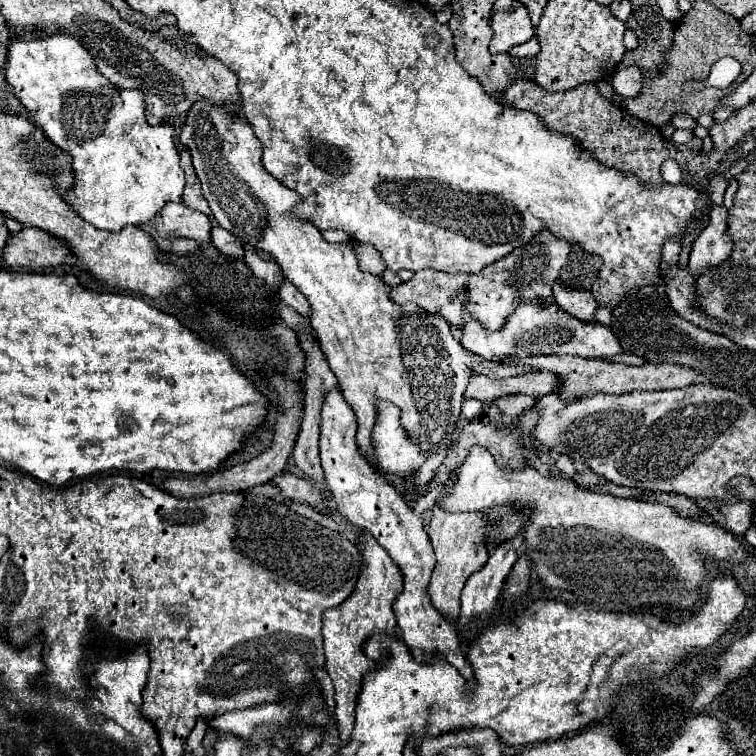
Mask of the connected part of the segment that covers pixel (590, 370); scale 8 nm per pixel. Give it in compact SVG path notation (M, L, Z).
M529 356L529 358L507 358L509 364L527 364L537 370L551 370L561 376L563 398L581 398L583 394L603 392L603 394L625 394L633 390L669 390L669 388L685 388L695 382L697 372L693 368L685 368L679 364L643 364L643 366L627 366L605 360L587 360L579 356Z

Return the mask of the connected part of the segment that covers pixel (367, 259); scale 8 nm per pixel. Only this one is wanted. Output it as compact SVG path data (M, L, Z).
M355 242L355 252L357 252L357 258L359 258L359 266L361 266L361 270L371 272L371 274L383 274L383 270L385 270L385 262L383 262L381 254L379 254L373 246Z

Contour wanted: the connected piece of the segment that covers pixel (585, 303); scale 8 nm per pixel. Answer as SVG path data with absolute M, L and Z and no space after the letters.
M555 282L553 284L553 298L571 316L575 316L575 318L579 318L583 322L595 322L597 302L595 302L595 298L591 296L589 290L567 288L567 286Z

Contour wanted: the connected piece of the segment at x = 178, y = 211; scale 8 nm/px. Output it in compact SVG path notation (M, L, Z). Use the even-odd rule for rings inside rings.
M167 202L161 208L159 216L155 218L155 228L161 238L177 234L183 238L193 238L199 244L203 244L209 242L211 220L207 218L207 214L191 210L183 202Z

